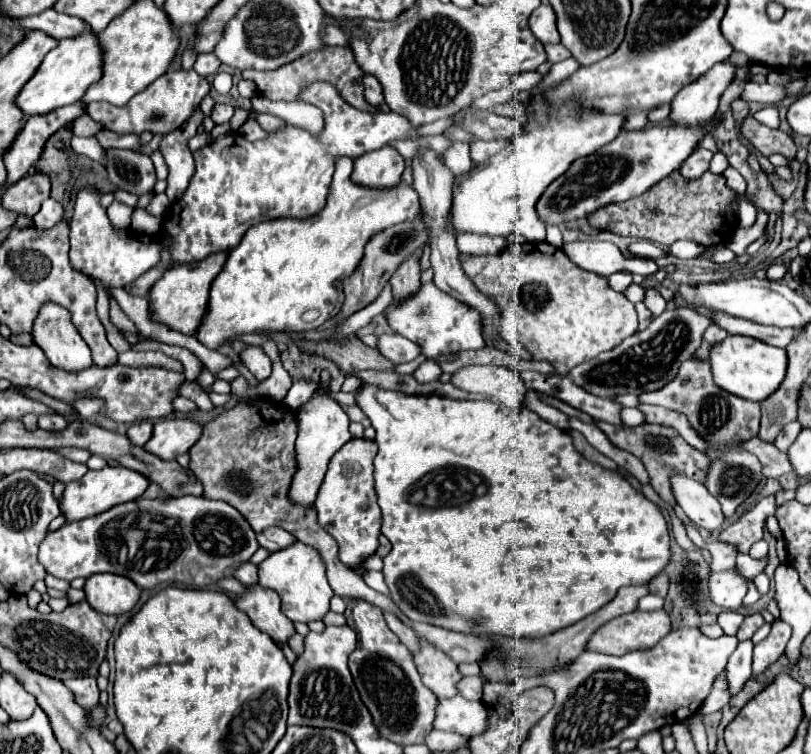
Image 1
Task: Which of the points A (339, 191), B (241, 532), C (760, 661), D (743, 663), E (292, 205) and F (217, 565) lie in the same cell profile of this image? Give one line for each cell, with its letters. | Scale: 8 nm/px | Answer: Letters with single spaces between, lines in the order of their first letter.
A
B F
C
D
E

